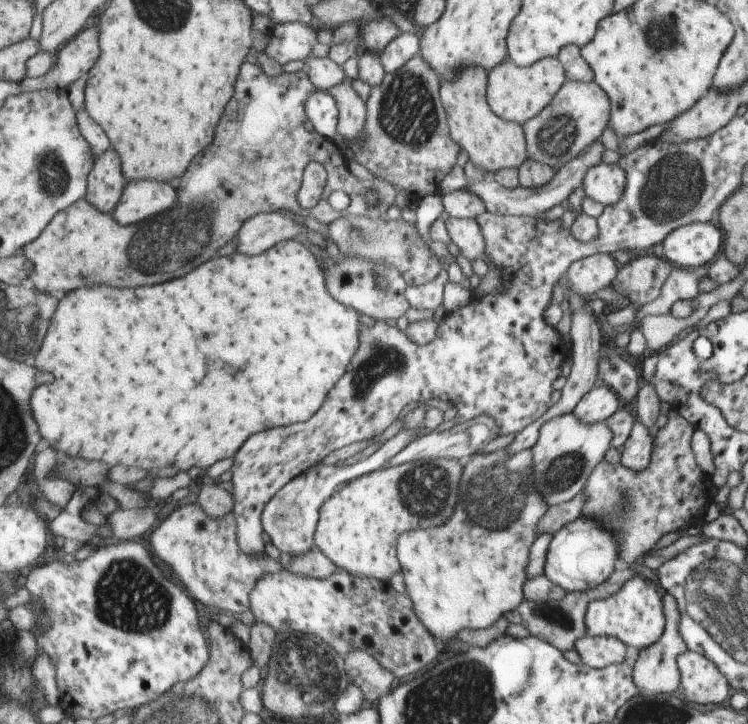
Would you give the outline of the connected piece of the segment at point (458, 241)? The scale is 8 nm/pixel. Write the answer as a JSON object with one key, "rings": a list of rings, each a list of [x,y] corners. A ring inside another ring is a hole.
{"rings":[[[449,217],[445,220],[450,240],[469,262],[484,258],[485,240],[475,218]]]}

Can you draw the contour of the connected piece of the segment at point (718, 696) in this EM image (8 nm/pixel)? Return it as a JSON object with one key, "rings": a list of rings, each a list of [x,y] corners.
{"rings":[[[686,651],[677,658],[680,668],[680,688],[692,704],[722,704],[730,696],[729,679],[716,663],[710,662],[704,654]]]}

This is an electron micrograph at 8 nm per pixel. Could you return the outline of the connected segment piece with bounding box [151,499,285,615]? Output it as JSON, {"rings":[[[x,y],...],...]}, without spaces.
{"rings":[[[195,499],[193,503],[174,511],[154,530],[151,549],[158,554],[160,562],[166,562],[172,568],[174,576],[186,586],[190,595],[206,606],[237,615],[251,608],[253,592],[266,574],[280,573],[285,569],[281,560],[276,561],[266,552],[246,554],[238,538],[235,511],[224,518],[212,518]]]}

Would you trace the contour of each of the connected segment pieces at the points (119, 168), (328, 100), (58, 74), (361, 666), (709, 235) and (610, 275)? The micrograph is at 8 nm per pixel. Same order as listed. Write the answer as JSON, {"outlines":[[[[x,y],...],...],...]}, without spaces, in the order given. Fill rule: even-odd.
{"outlines":[[[[116,148],[102,154],[90,175],[88,200],[102,212],[113,214],[130,183],[124,174],[122,156]]],[[[320,89],[314,92],[307,101],[306,110],[318,134],[326,135],[326,138],[332,138],[336,134],[339,110],[328,92]]],[[[91,24],[57,54],[58,61],[46,76],[22,81],[25,92],[64,90],[80,78],[88,78],[101,60],[101,27]]],[[[352,650],[344,657],[344,670],[349,682],[360,686],[365,705],[376,703],[392,690],[394,676],[364,650]]],[[[692,223],[681,226],[662,241],[663,256],[680,268],[708,264],[722,248],[722,234],[714,224]]],[[[593,254],[574,262],[566,274],[568,282],[565,287],[578,296],[592,296],[594,292],[610,287],[616,280],[616,262],[606,254]]]]}

